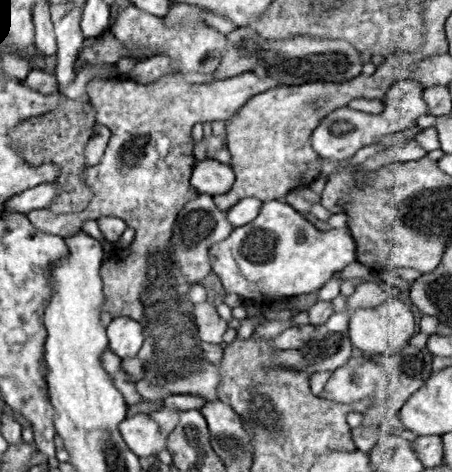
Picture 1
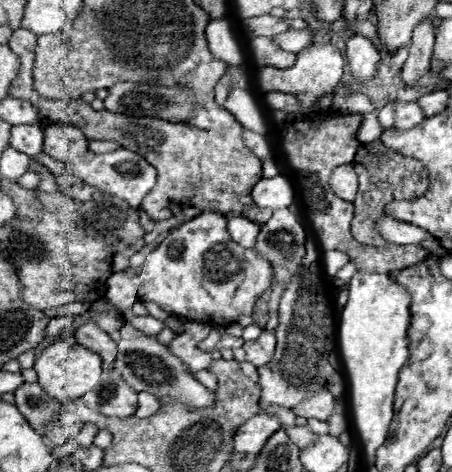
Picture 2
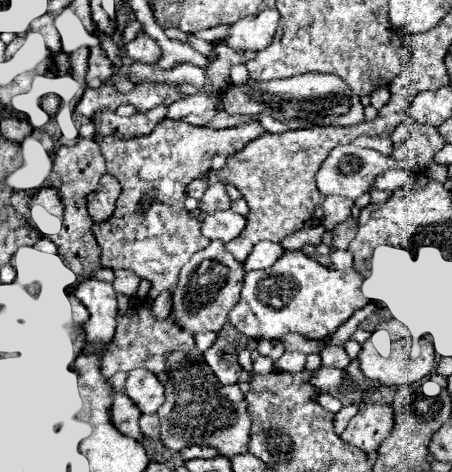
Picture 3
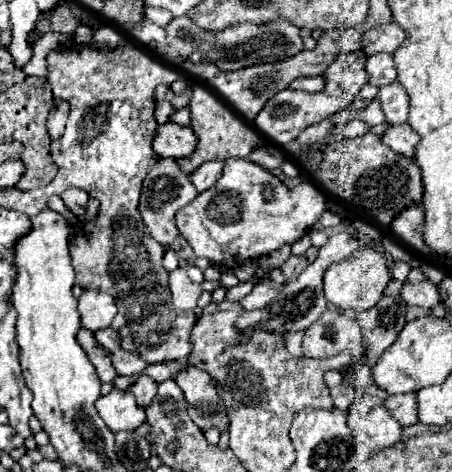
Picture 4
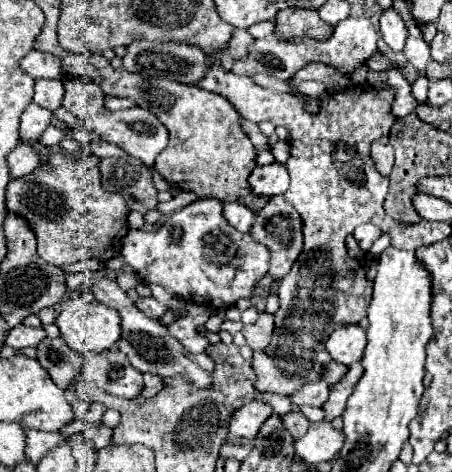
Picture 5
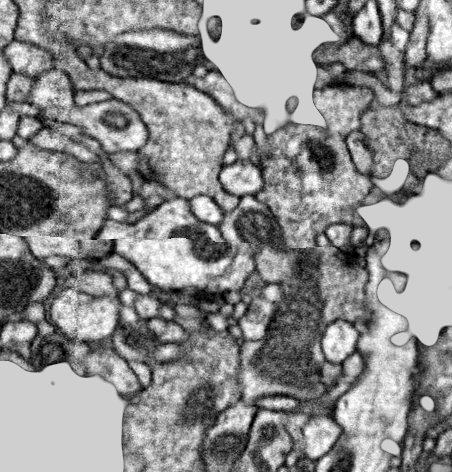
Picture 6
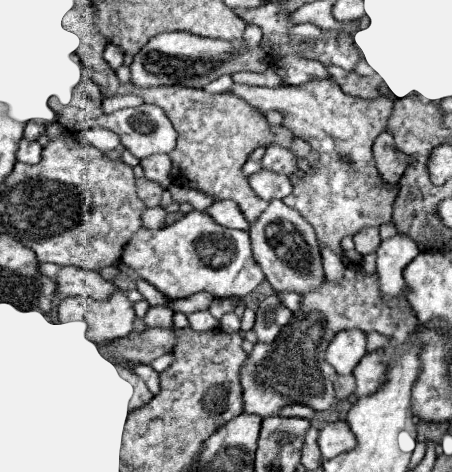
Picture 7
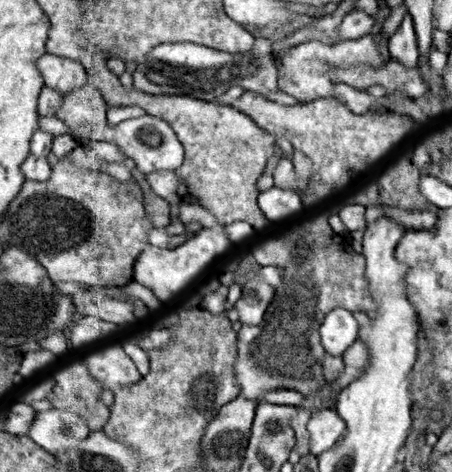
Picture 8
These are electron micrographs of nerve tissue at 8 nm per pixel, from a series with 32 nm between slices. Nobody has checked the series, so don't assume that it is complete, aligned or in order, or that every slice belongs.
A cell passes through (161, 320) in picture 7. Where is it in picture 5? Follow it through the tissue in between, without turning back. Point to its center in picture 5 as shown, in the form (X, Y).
(153, 309)

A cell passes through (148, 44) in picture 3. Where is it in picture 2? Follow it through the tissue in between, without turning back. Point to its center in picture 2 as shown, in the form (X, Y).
(293, 41)

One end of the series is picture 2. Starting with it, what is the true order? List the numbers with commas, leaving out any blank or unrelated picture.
2, 5, 4, 1, 6, 8, 3, 7

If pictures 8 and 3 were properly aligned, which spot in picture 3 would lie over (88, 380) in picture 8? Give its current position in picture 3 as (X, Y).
(392, 442)

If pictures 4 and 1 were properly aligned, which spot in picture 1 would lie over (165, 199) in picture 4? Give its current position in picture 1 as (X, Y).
(199, 233)

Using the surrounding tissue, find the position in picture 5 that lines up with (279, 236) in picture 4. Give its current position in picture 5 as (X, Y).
(166, 279)

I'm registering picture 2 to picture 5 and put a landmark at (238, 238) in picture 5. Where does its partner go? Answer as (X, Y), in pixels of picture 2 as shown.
(240, 254)

